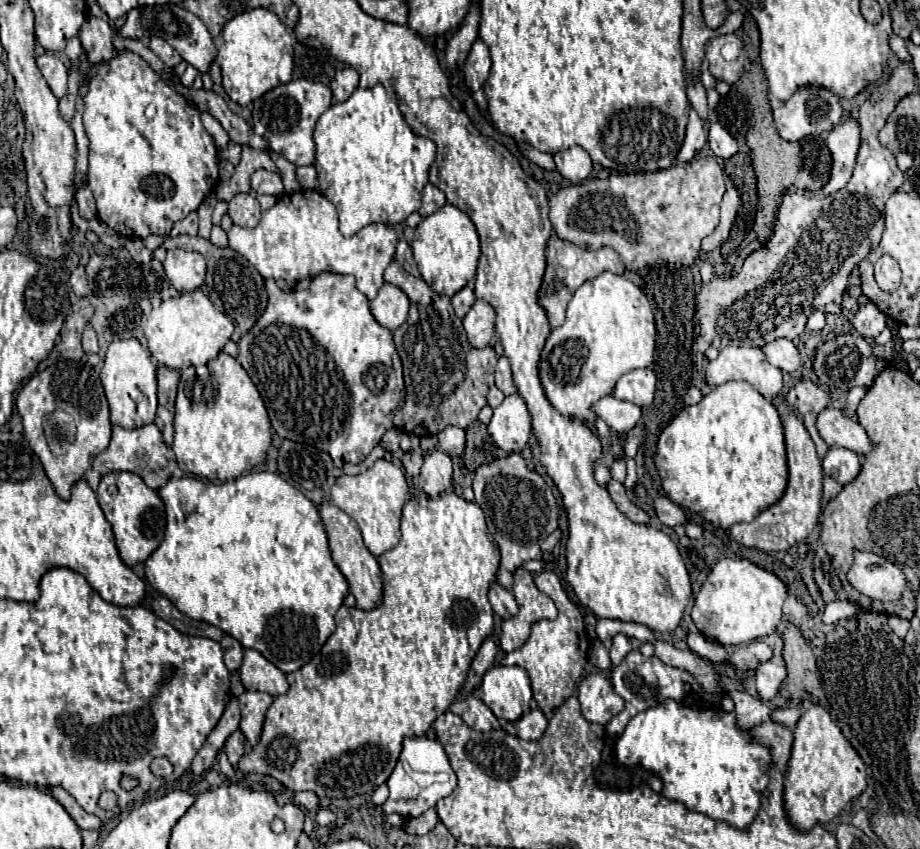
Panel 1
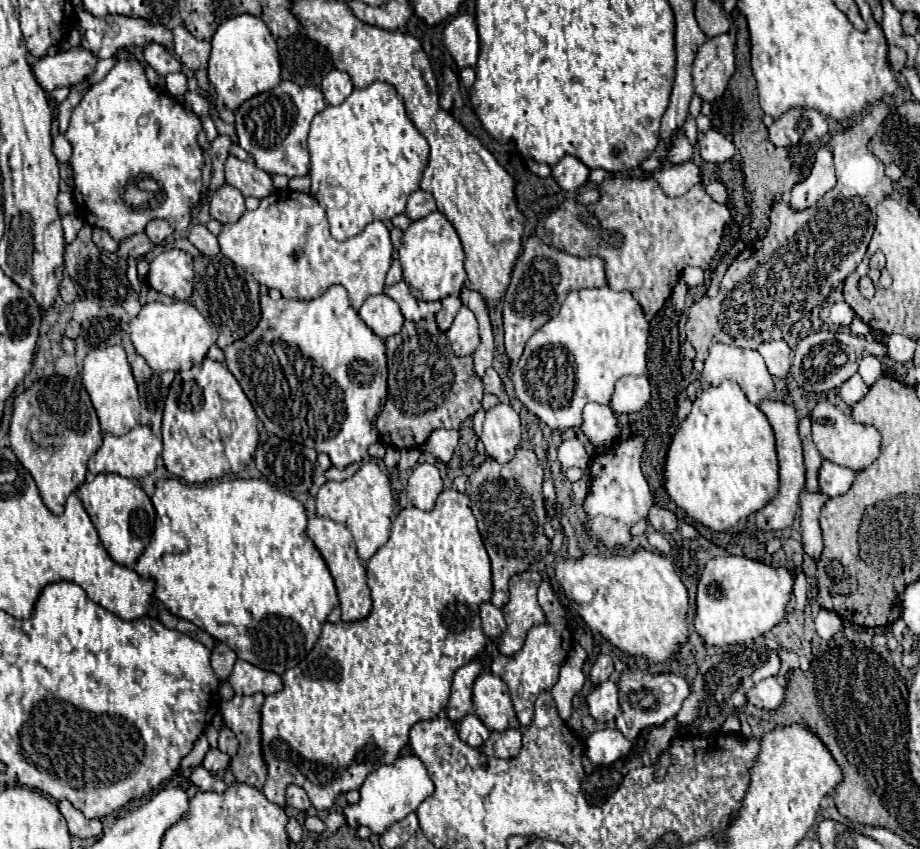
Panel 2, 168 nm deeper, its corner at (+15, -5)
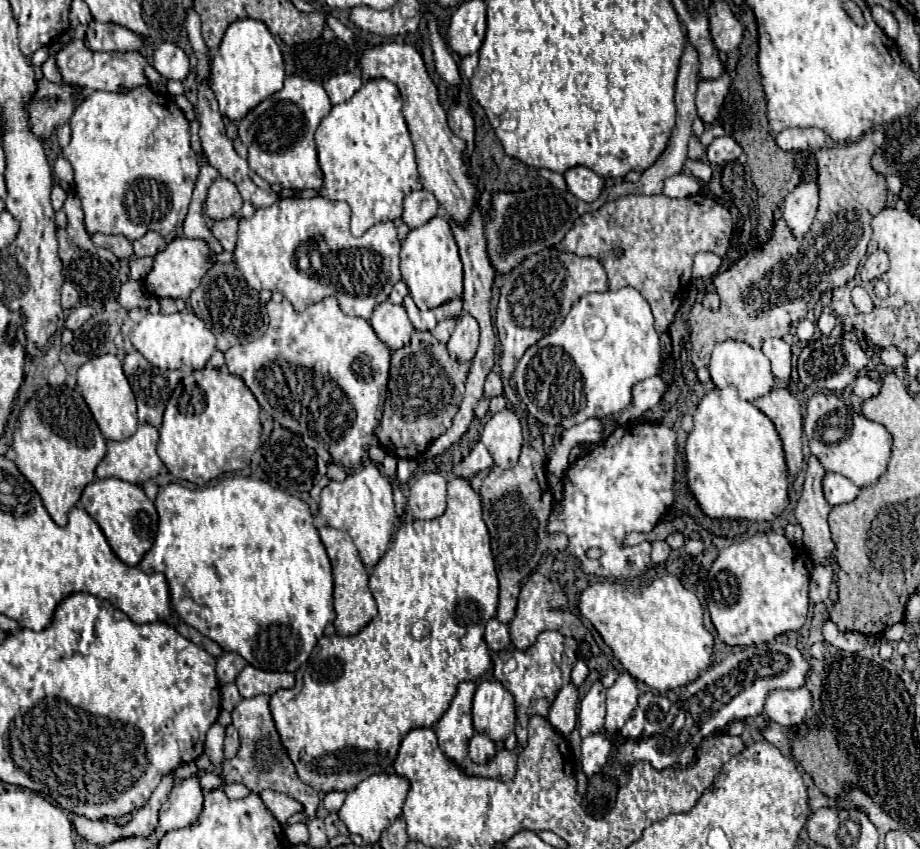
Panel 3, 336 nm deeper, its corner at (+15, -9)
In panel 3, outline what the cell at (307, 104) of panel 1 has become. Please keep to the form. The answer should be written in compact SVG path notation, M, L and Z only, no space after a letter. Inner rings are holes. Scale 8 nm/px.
M298 75L286 77L284 87L278 93L264 99L238 123L238 135L248 147L248 165L270 185L278 183L298 191L318 191L322 187L322 171L318 165L314 133L330 109L332 103L320 83Z

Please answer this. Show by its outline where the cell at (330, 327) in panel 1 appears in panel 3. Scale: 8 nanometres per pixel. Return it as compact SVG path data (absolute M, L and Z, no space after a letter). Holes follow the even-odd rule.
M326 297L324 301L310 305L304 313L296 313L288 301L270 301L266 309L270 317L266 333L258 341L230 347L226 351L228 369L244 379L260 407L272 415L274 421L286 429L292 429L294 433L314 433L318 439L322 439L336 465L344 467L346 471L358 469L382 419L390 349L376 337L366 319L344 315L334 297Z

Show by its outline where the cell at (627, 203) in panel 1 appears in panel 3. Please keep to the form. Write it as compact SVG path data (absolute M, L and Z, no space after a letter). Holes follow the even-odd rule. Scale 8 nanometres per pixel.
M626 195L616 201L610 201L602 205L598 211L584 213L574 227L566 233L564 241L556 245L558 251L574 253L580 257L596 257L606 273L608 273L608 283L610 289L622 289L622 287L634 287L652 307L654 319L656 319L656 331L664 333L670 323L674 321L674 315L682 303L682 299L688 293L690 285L690 275L692 275L692 261L698 251L712 251L720 257L728 251L730 237L734 231L734 221L728 209L718 205L714 199L706 195L692 195L684 199L670 199L666 195Z

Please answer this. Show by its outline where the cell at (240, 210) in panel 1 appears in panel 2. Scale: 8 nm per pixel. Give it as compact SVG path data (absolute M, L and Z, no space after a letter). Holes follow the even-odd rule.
M228 183L218 187L214 197L210 199L210 215L216 221L220 221L222 225L236 223L244 211L246 211L246 207L244 207L242 193Z

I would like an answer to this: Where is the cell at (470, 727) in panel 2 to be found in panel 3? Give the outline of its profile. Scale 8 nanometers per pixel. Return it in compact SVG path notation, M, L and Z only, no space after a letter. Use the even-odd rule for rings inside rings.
M476 733L470 741L470 749L468 749L468 757L474 761L474 763L488 763L494 755L496 755L496 743L490 741L486 735L482 733Z

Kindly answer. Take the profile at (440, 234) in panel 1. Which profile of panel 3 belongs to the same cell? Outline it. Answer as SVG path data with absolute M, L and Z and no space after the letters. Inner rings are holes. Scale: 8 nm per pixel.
M434 217L426 225L412 229L400 249L402 279L420 311L434 309L452 299L462 297L462 261L450 225L444 217Z

